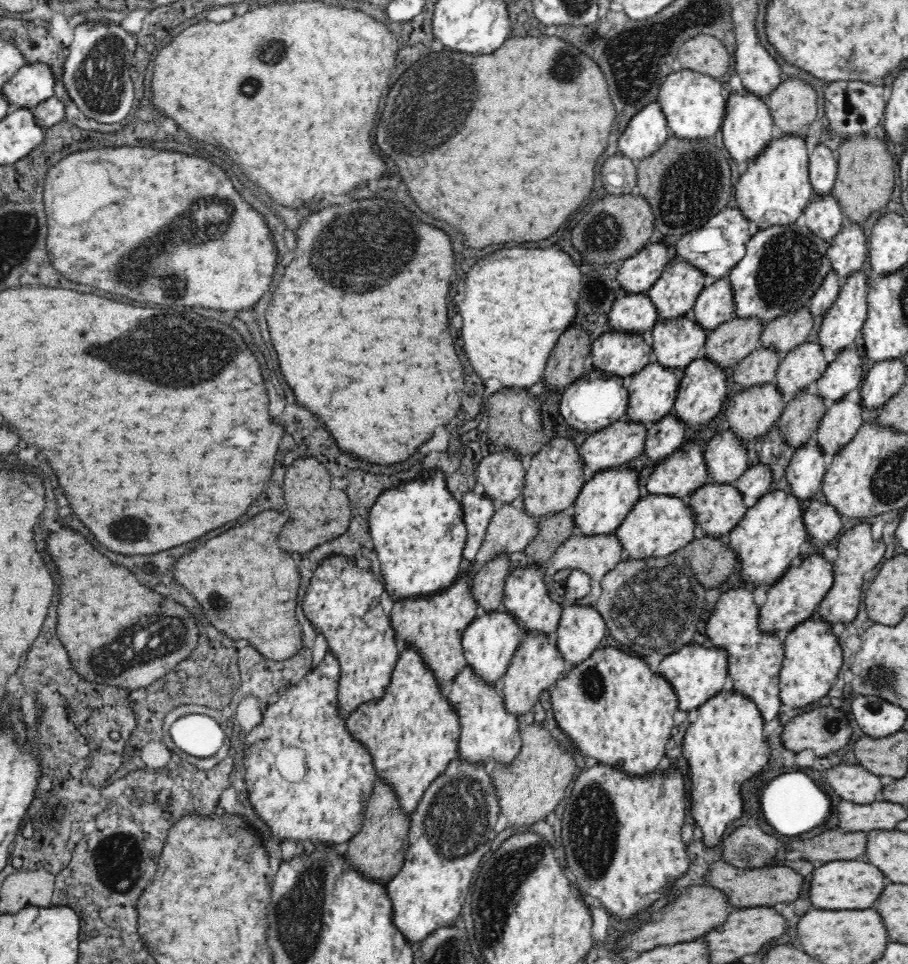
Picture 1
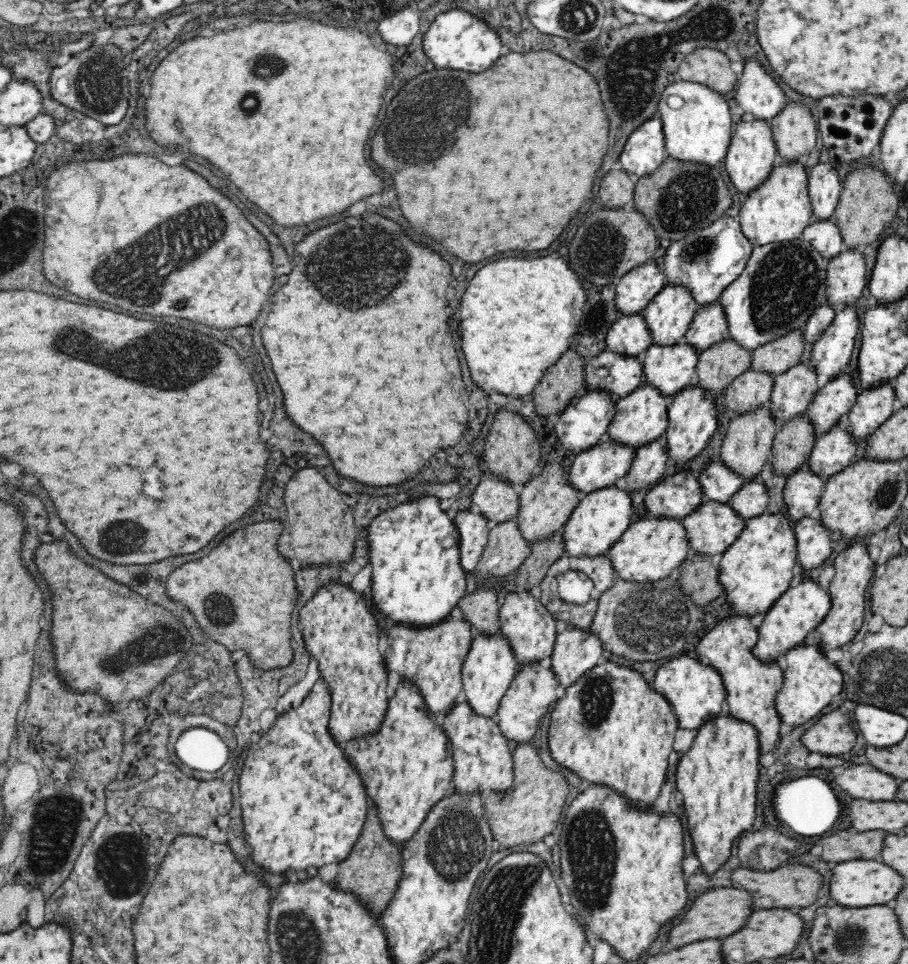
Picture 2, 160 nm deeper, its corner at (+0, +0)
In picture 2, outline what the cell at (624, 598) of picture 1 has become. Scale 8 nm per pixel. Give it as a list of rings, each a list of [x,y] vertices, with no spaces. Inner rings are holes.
[[[676,576],[644,583],[630,583],[616,577],[612,588],[599,596],[597,612],[588,632],[600,640],[603,650],[615,654],[620,664],[628,664],[628,668],[652,668],[652,672],[656,672],[656,664],[668,664],[669,660],[688,652],[688,648],[696,646],[705,636],[704,612],[705,609],[697,608],[690,597],[684,595]]]

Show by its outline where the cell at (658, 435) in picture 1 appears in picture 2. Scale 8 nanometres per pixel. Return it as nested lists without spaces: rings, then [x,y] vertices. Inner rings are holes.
[[[664,436],[653,443],[639,448],[632,459],[628,472],[623,476],[624,491],[644,490],[658,484],[668,473],[668,451],[666,451]]]

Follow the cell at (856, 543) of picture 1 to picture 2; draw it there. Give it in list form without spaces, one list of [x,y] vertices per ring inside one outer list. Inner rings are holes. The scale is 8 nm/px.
[[[859,541],[838,554],[834,559],[834,576],[829,584],[831,608],[826,620],[808,636],[808,645],[814,645],[818,651],[822,651],[824,657],[831,650],[841,649],[850,643],[863,626],[866,588],[870,586],[870,580],[878,572],[876,565],[868,557],[868,546]]]

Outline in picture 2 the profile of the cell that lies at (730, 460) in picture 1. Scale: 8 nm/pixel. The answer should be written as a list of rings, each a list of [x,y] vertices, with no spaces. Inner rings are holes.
[[[722,461],[711,463],[699,476],[704,502],[728,503],[744,485],[744,481]]]

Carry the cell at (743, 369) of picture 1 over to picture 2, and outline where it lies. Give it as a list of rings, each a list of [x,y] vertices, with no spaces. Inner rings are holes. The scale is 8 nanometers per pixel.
[[[750,368],[743,375],[740,375],[738,379],[732,381],[725,390],[724,395],[726,413],[734,413],[733,416],[730,416],[730,421],[734,417],[739,417],[748,412],[756,412],[758,408],[766,407],[771,397],[774,381],[775,379],[772,378],[772,375],[758,373]]]

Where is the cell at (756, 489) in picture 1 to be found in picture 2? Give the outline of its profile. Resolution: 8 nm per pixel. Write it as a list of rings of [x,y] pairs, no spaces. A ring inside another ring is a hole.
[[[752,481],[746,482],[728,503],[732,507],[732,511],[748,522],[751,518],[766,513],[769,498],[766,487]]]

